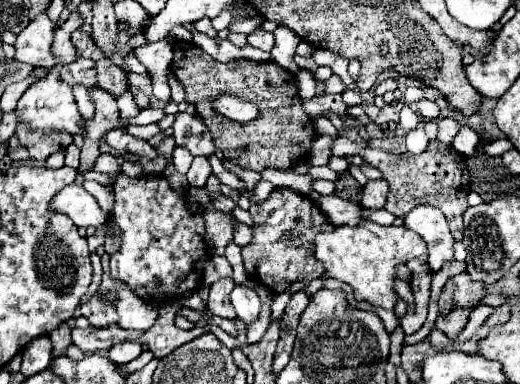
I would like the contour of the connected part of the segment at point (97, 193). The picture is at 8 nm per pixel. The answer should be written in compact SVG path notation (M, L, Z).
M93 180L83 181L82 186L97 200L102 211L105 214L109 214L115 203L113 188L111 186L103 186Z

